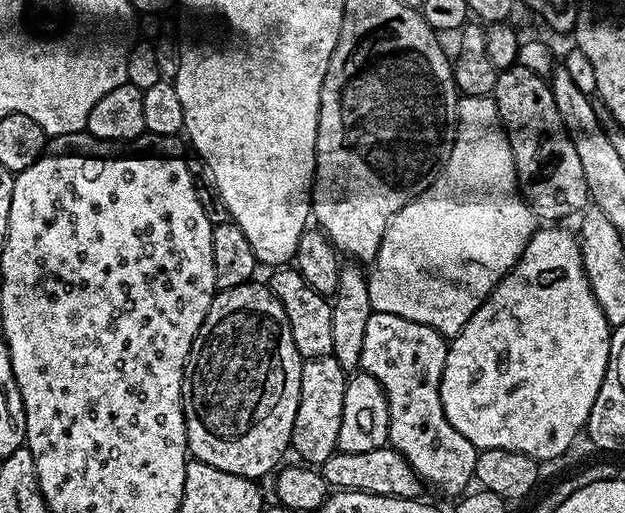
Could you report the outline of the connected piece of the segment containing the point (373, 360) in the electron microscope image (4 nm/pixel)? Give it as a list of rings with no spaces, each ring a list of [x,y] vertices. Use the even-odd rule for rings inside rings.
[[[373,311],[370,321],[366,321],[366,338],[362,340],[362,357],[359,370],[370,373],[382,385],[388,402],[390,425],[388,426],[388,442],[416,471],[416,476],[425,484],[428,483],[436,491],[444,495],[460,497],[469,490],[468,482],[473,482],[476,474],[477,449],[446,421],[442,409],[440,386],[442,385],[442,369],[446,369],[446,353],[449,340],[439,335],[430,325],[422,325],[418,321],[406,321],[406,317],[398,317],[394,313]]]

